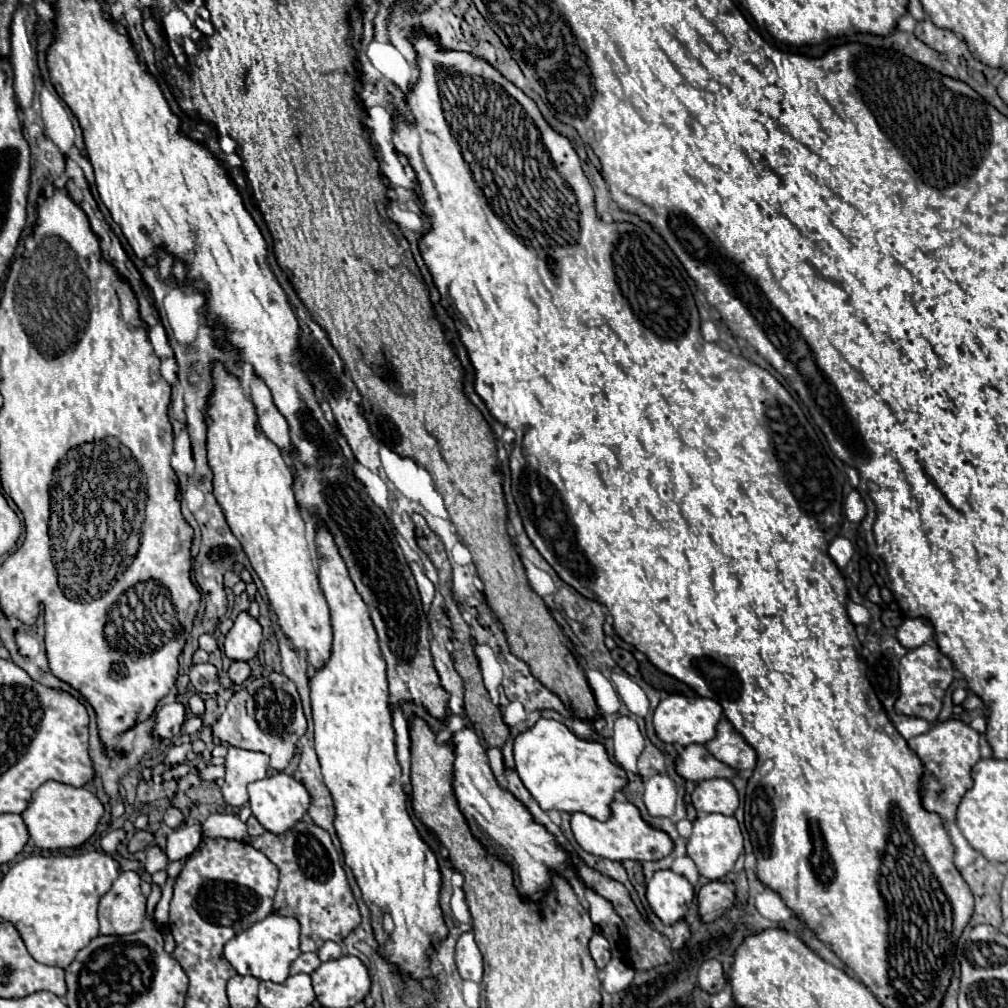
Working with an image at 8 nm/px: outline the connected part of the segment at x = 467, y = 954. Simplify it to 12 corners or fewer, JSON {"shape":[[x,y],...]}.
{"shape":[[467,931],[457,939],[455,963],[463,979],[483,979],[483,957]]}

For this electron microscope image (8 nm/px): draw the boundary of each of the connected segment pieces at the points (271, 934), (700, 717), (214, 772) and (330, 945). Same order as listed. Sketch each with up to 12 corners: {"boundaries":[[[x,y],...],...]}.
{"boundaries":[[[271,913],[223,947],[239,975],[283,983],[299,925]],[[669,695],[653,715],[673,745],[707,743],[723,709],[705,697]],[[209,765],[199,771],[205,781],[215,781],[225,777],[223,765]],[[327,943],[317,951],[321,961],[333,961],[343,955],[337,943]]]}

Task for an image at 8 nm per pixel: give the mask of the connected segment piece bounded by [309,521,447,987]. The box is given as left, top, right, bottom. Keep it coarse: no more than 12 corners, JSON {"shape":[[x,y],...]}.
{"shape":[[315,523],[333,645],[309,679],[345,863],[423,987],[447,927],[407,813],[385,659]]}

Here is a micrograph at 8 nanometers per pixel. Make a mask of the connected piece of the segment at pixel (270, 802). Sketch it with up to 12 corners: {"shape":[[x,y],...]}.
{"shape":[[287,773],[249,785],[249,805],[273,835],[301,823],[311,805]]}

